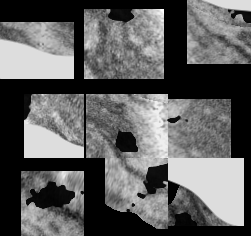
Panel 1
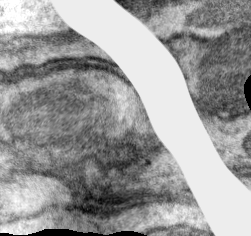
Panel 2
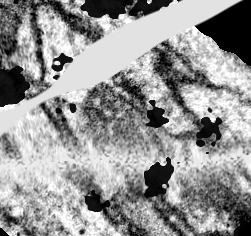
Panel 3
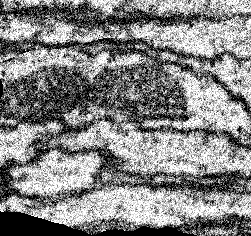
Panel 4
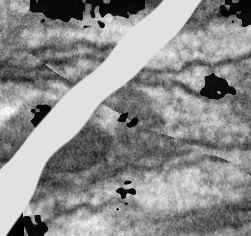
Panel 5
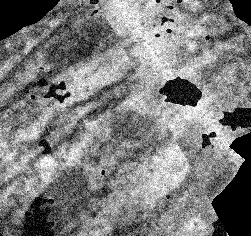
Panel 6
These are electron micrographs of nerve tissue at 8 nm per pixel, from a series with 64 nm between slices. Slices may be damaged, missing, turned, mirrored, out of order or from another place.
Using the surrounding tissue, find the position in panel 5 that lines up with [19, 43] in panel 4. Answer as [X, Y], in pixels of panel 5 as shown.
[28, 73]

